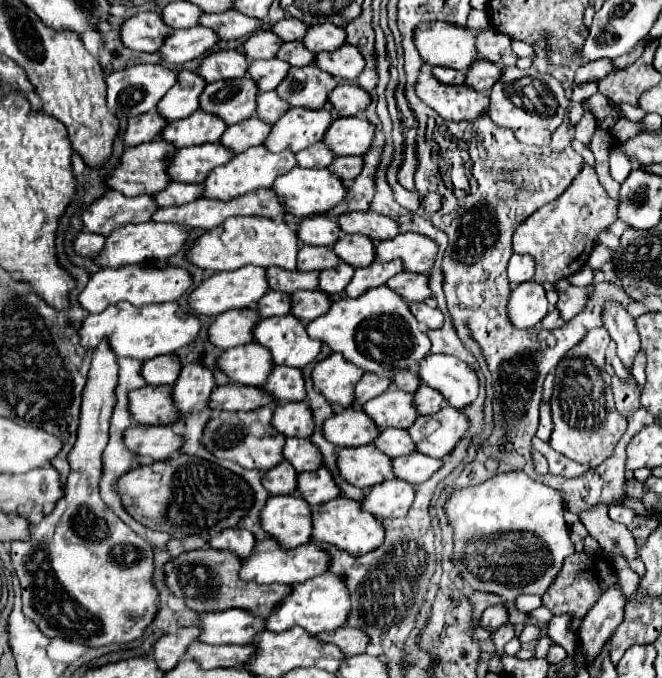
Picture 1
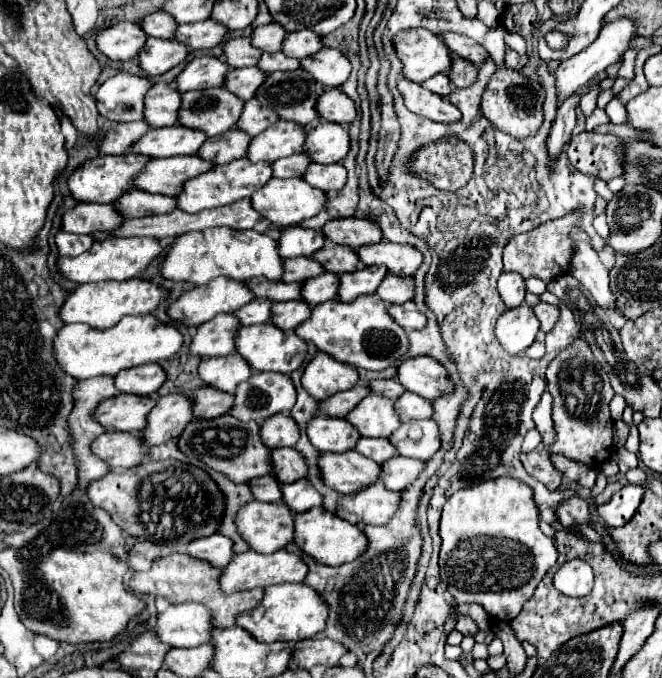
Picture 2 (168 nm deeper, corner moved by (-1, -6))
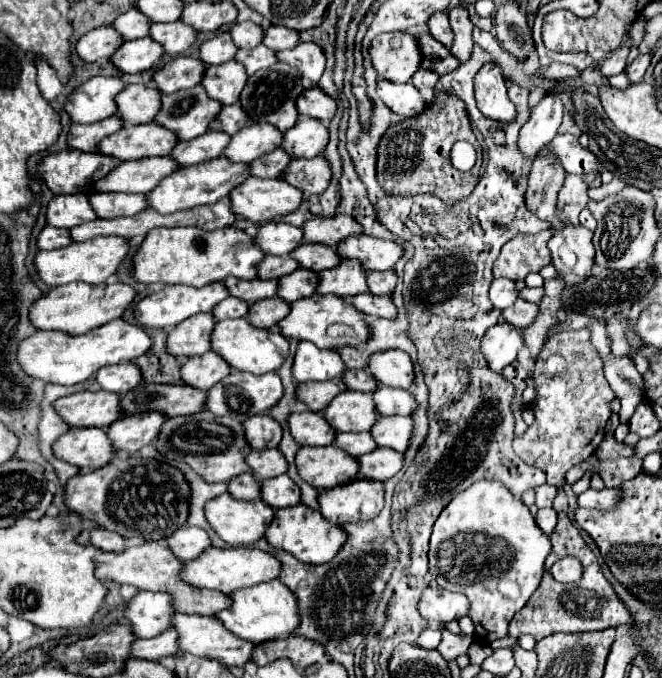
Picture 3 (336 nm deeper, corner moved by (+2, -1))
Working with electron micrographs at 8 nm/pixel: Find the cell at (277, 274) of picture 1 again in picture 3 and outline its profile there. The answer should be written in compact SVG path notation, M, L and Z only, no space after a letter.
M227 277L223 281L223 285L229 289L231 297L239 297L247 303L259 301L259 299L267 299L267 297L275 297L277 293L277 281L261 281L261 279L253 279L253 281L237 281L235 277Z

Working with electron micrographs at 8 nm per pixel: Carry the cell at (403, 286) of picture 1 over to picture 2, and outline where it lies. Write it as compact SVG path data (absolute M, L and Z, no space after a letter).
M388 274L378 286L376 294L388 304L406 304L414 300L414 278L400 278Z

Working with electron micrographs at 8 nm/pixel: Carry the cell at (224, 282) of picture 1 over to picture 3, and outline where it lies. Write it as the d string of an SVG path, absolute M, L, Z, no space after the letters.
M223 283L205 285L201 289L189 289L187 285L173 285L173 287L165 287L163 291L151 293L145 299L141 299L135 307L135 319L143 327L167 329L167 327L179 325L181 321L185 321L187 317L191 317L195 313L205 313L205 311L213 309L213 305L217 305L217 301L223 301L225 297L229 297L229 291L225 289Z

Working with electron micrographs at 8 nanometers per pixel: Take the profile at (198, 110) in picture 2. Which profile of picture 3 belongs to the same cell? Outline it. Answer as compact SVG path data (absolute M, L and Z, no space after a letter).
M201 85L177 91L161 97L161 109L155 115L153 123L173 131L179 141L189 141L207 131L209 123L217 117L217 101L205 97L205 89Z

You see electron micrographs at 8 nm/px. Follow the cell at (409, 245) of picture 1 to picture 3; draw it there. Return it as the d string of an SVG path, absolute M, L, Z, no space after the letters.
M357 235L341 241L337 245L337 255L341 259L357 259L367 271L387 271L399 261L403 247L395 241Z

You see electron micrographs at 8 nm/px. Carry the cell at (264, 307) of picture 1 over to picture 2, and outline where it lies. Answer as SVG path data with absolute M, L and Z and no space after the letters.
M254 298L248 306L242 306L236 312L236 316L240 318L240 322L244 326L270 322L270 318L272 318L272 300L268 300L268 298Z

